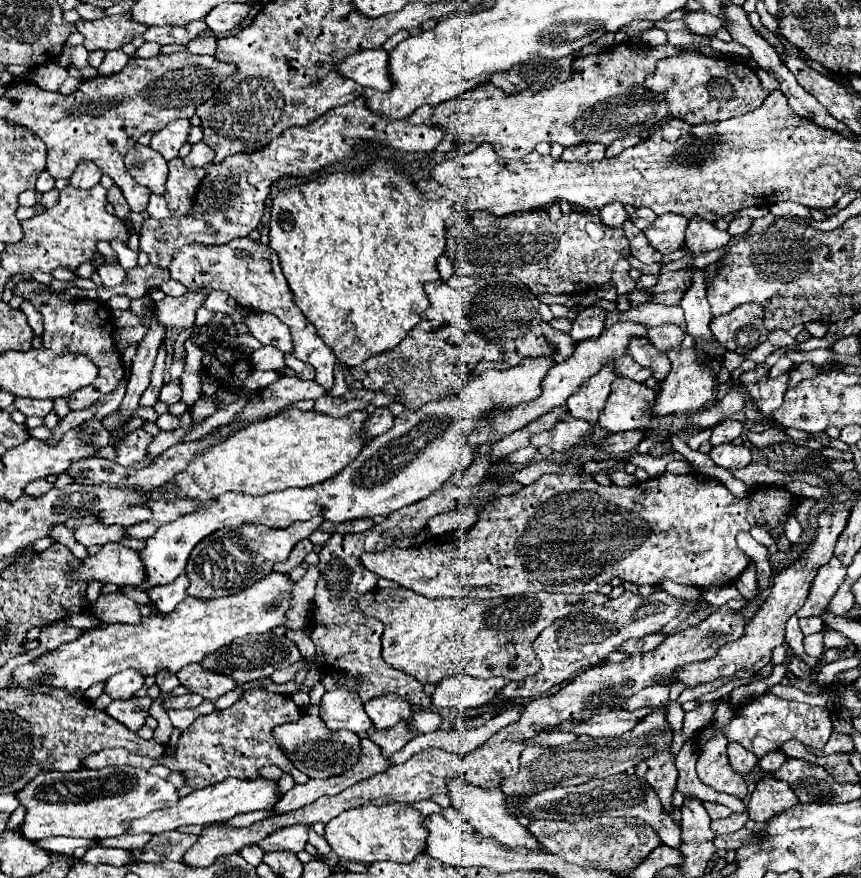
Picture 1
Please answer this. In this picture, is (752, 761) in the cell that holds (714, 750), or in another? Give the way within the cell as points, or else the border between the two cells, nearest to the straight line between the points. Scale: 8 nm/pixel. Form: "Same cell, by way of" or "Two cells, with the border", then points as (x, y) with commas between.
Two cells, with the border (727, 743), (727, 757), (730, 766), (733, 767), (734, 772), (737, 772), (740, 776), (744, 777)

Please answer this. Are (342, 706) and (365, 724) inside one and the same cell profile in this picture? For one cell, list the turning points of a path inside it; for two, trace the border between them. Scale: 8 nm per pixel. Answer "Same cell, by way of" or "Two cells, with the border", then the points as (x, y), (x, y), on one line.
Same cell, by way of (356, 721), (364, 726)

